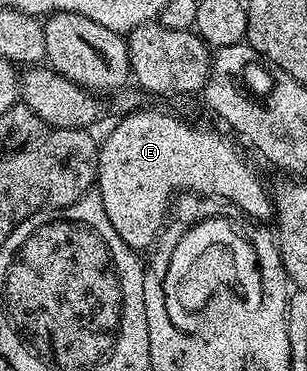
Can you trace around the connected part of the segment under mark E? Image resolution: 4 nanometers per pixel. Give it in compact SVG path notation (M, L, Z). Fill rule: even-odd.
M143 111L126 113L120 119L123 121L99 144L97 194L121 242L136 250L144 250L143 248L147 247L150 249L150 244L158 238L159 231L163 228L163 219L169 216L169 209L176 194L198 194L203 198L218 198L238 211L240 208L241 211L248 212L255 222L267 222L272 219L272 193L263 185L263 180L255 173L254 166L239 153L240 145L230 135L222 136L211 128L198 128L197 125L190 124L171 112Z

